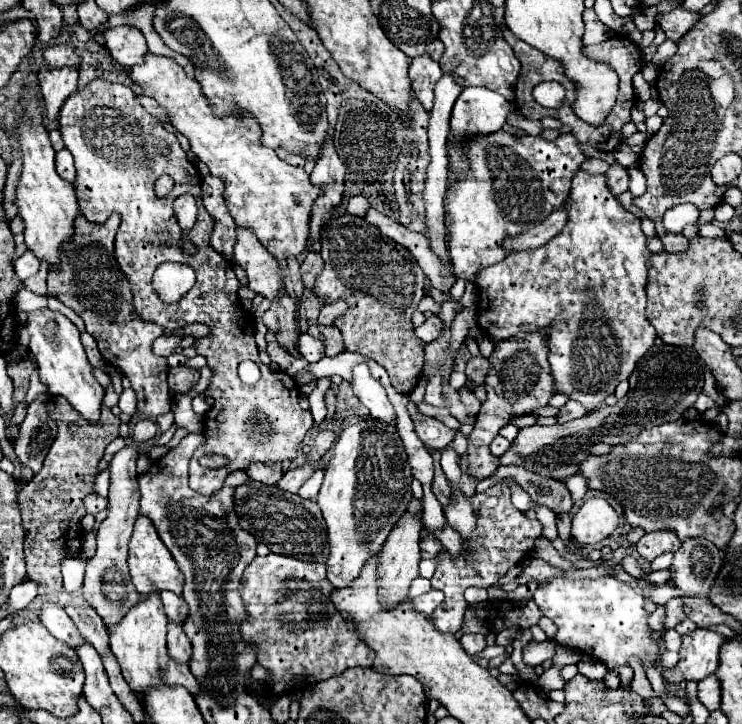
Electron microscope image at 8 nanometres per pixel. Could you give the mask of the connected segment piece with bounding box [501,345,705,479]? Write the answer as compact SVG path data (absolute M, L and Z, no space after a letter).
M655 345L635 365L635 371L629 377L629 393L623 399L619 399L613 407L601 405L595 411L589 411L585 417L573 419L563 425L531 425L519 429L517 445L513 445L501 457L501 465L521 465L543 477L571 477L577 473L579 463L587 459L591 445L621 445L627 443L631 437L637 437L643 429L651 429L655 425L681 419L683 413L695 405L697 395L703 389L703 371L705 361L697 355L693 347Z

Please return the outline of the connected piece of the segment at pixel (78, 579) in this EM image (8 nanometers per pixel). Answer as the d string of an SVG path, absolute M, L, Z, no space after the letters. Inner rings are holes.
M65 559L61 563L61 571L63 571L63 581L65 581L65 591L67 593L79 591L83 585L85 561L83 559Z

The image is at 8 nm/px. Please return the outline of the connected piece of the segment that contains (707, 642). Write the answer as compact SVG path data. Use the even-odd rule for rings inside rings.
M695 629L683 635L683 645L679 649L679 663L663 671L663 679L671 685L681 681L701 681L713 675L719 665L719 649L725 637L711 629Z

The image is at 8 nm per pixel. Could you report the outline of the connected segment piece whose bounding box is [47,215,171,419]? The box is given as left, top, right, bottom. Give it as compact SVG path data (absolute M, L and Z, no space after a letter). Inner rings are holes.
M83 215L75 221L75 237L63 245L59 271L49 271L47 295L57 297L63 305L71 307L87 327L87 333L95 337L101 357L117 367L129 381L137 395L137 413L147 419L155 419L161 413L171 411L171 393L167 387L167 361L151 353L151 343L163 335L163 327L139 319L133 309L133 295L127 277L117 267L113 241L121 217L111 215L107 223L89 223Z

